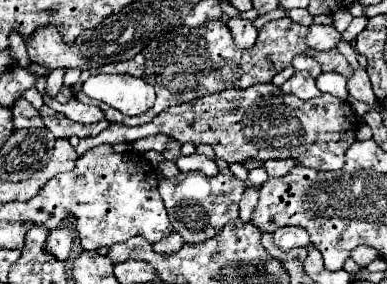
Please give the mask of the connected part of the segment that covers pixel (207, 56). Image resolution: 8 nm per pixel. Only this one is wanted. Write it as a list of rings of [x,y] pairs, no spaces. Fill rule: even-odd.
[[[216,18],[214,22],[206,22],[206,26],[198,26],[198,28],[176,26],[176,30],[170,30],[162,38],[156,38],[154,42],[150,42],[150,46],[146,46],[146,50],[136,54],[132,60],[106,64],[106,66],[100,66],[98,70],[84,70],[80,80],[74,84],[76,98],[86,102],[86,96],[82,94],[80,86],[84,84],[86,78],[90,78],[94,74],[127,73],[136,76],[136,78],[144,78],[146,82],[154,84],[156,96],[158,96],[154,108],[150,108],[146,114],[130,118],[130,116],[118,114],[118,110],[114,110],[110,106],[104,106],[104,104],[100,106],[104,116],[110,122],[122,122],[124,126],[142,126],[146,122],[152,122],[154,116],[158,116],[162,110],[166,110],[170,106],[176,106],[182,102],[192,102],[196,98],[202,98],[202,96],[214,94],[214,92],[222,92],[226,88],[248,88],[248,86],[254,86],[260,82],[272,82],[272,78],[278,72],[282,72],[284,68],[290,66],[290,62],[296,54],[314,56],[320,62],[324,72],[338,72],[346,78],[352,76],[350,64],[338,50],[326,50],[326,52],[310,50],[306,46],[306,34],[308,34],[308,28],[292,22],[290,18],[272,20],[262,26],[262,30],[258,32],[256,44],[250,50],[238,50],[238,48],[234,48],[234,38],[222,18]]]

